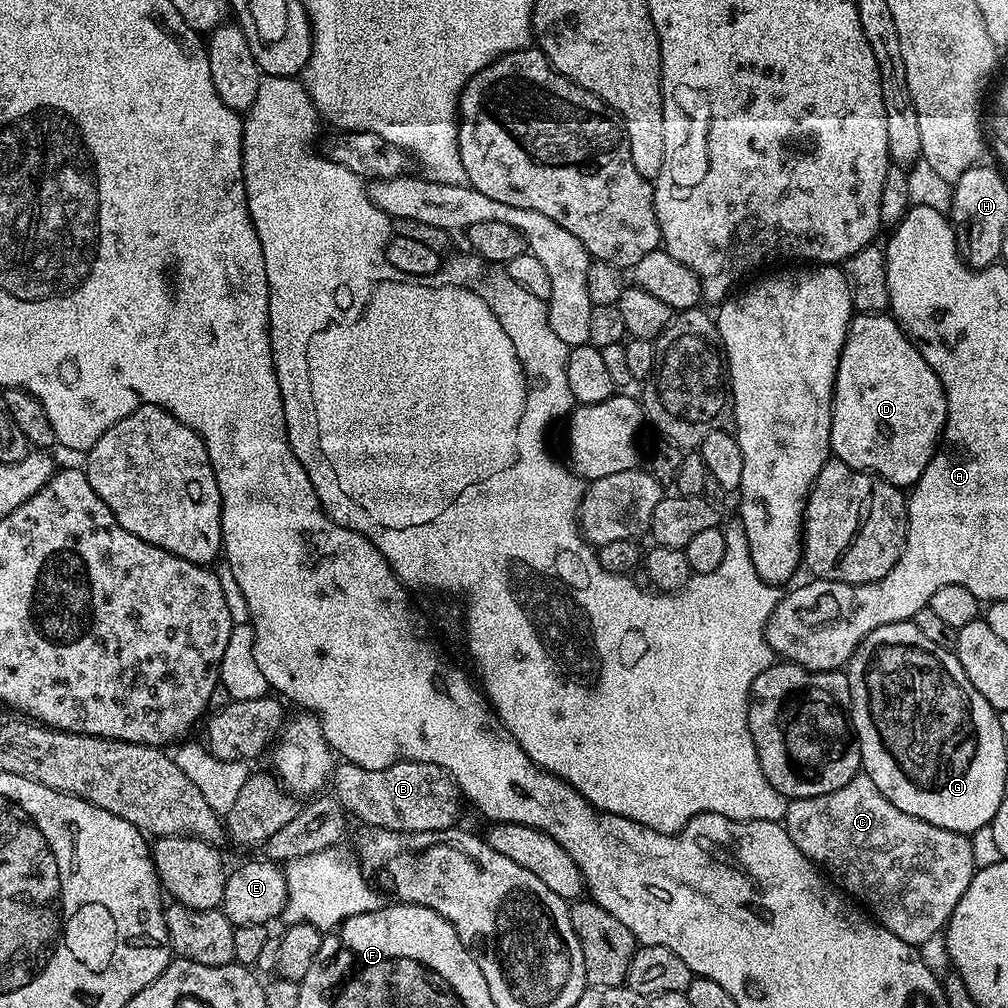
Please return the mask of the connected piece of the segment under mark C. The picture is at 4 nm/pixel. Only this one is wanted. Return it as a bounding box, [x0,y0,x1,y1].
[782,774,978,946]

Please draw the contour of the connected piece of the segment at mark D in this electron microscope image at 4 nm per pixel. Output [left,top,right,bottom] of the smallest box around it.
[832,312,947,490]

